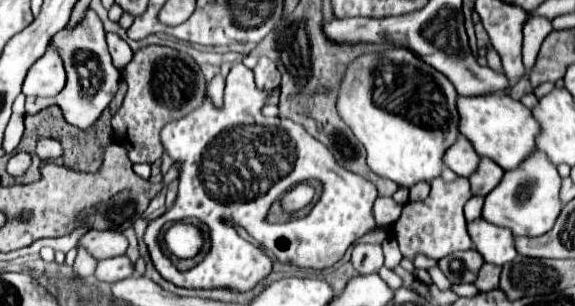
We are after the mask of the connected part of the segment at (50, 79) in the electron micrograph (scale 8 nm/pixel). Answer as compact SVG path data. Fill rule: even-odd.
M49 45L45 55L29 69L23 83L23 93L35 97L55 97L65 87L65 81L67 75L63 69L63 59L59 51Z

